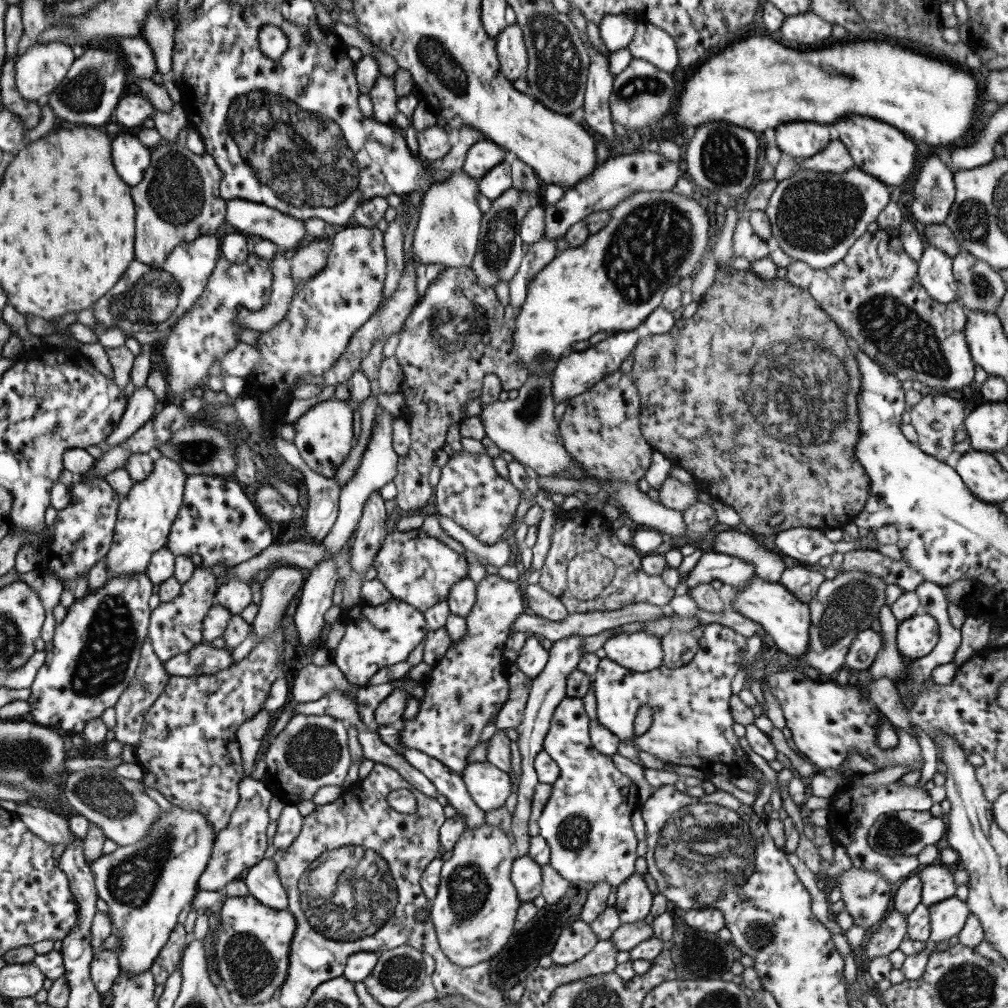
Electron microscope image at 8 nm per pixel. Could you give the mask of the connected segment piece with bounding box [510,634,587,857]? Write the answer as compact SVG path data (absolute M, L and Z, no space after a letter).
M566 636L551 645L548 651L548 660L545 668L535 677L530 679L528 684L528 697L524 706L524 711L520 723L514 728L518 737L516 738L517 750L519 750L519 783L517 784L517 804L513 811L510 822L511 834L514 837L517 854L522 857L528 849L528 818L531 806L531 798L535 785L538 783L536 772L533 768L534 756L542 750L543 739L549 730L550 720L555 707L565 698L566 674L575 670L577 664L587 654L582 649L581 642L585 636Z

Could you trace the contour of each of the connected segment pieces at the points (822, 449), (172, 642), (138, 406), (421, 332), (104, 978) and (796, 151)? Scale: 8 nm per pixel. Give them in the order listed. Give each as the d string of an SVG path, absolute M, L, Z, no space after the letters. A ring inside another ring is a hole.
M717 269L711 286L701 295L693 316L675 321L668 333L638 338L632 355L631 371L627 375L632 379L640 400L638 421L643 440L652 450L663 454L671 466L690 472L701 493L731 507L739 516L744 530L762 534L769 540L789 528L826 531L843 529L853 523L863 508L869 484L852 451L860 436L860 419L856 397L851 396L857 396L860 392L860 374L851 340L808 292L793 286L785 277L763 279L748 269ZM793 336L817 340L815 344L821 348L831 348L833 344L833 356L845 364L843 370L851 380L845 398L849 418L839 424L839 430L821 444L801 446L767 436L763 427L751 418L743 400L749 384L749 372L757 360L755 356L761 350ZM774 514L781 516L782 522L770 528L768 519Z
M196 567L187 582L180 584L181 589L177 598L169 602L160 602L150 612L147 637L152 646L152 652L161 663L173 658L174 655L183 654L203 642L201 625L205 613L215 604L216 594L215 575L211 569Z
M145 384L135 388L128 398L120 421L115 428L97 445L104 452L107 448L117 446L150 420L157 412L155 395Z
M469 267L443 268L426 289L419 295L416 303L407 314L402 328L398 332L397 346L393 352L397 364L401 366L402 381L400 393L405 409L402 418L410 432L410 444L407 453L398 456L393 484L396 495L391 504L395 513L418 512L431 496L431 486L427 474L433 463L433 453L445 444L445 432L453 423L459 423L463 416L463 407L467 400L478 398L481 394L481 379L487 373L493 373L500 380L502 390L518 390L528 378L526 368L512 350L512 328L510 322L503 320L504 310L495 298L493 286L483 288L476 282Z
M99 949L93 953L89 963L91 982L97 993L102 997L108 993L112 982L118 977L118 960L115 951Z
M816 122L781 123L773 130L780 152L805 159L817 154L830 141L827 125Z

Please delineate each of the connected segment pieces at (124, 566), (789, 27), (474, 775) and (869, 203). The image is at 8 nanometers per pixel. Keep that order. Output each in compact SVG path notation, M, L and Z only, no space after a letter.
M153 454L149 476L139 483L134 482L129 492L118 502L111 545L102 559L109 578L119 577L119 574L143 573L151 554L165 547L171 524L182 501L186 476L176 462Z
M811 11L786 16L779 27L783 42L799 42L799 44L825 45L831 36L831 25Z
M487 760L467 764L460 777L471 801L483 812L503 807L511 794L508 773Z
M851 168L843 173L794 171L789 178L777 182L768 198L764 213L770 222L770 231L778 247L793 260L806 262L812 269L824 269L839 262L847 249L859 238L889 201L890 188L869 174Z

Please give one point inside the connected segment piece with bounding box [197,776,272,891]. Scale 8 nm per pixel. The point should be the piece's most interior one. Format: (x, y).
(240, 845)

